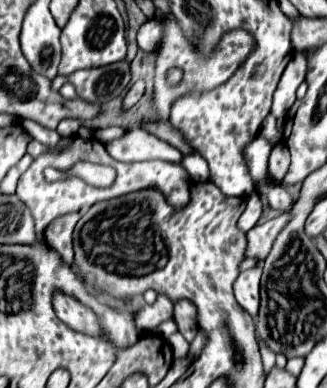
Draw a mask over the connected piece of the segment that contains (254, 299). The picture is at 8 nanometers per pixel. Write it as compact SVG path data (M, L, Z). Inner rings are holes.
M250 268L250 270L242 272L238 276L238 280L234 282L236 300L250 316L258 314L258 306L260 306L260 294L258 294L260 276L262 276L262 268Z

